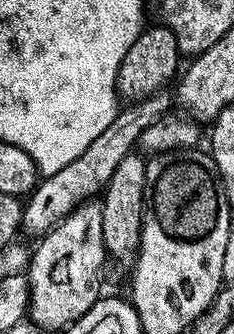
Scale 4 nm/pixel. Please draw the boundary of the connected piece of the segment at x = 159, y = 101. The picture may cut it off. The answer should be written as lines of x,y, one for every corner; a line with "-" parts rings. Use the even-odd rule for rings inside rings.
159,92
141,98
139,102
123,105
112,124
108,124
108,128
104,128
104,132
100,132
100,136
96,136
96,140
92,140
92,144
88,144
88,148
84,148
84,152
76,156
76,160
72,160
72,164
60,168
60,172
45,175
34,187
22,207
21,229
34,234
33,236
44,235
57,222
63,222
83,200
101,195
108,180
112,180
112,172
116,172
120,160
124,160
124,156
139,145
144,128
152,128
152,124
156,124
160,116
168,113
171,109
170,102
172,106
171,95
169,98
166,92

